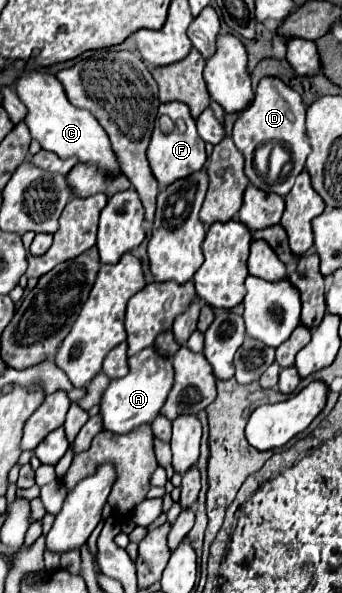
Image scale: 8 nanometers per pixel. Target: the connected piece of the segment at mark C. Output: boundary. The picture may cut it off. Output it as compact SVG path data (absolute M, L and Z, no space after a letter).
M24 66L22 78L18 78L16 82L16 94L20 102L28 108L26 126L30 130L30 136L38 140L44 150L54 152L58 158L78 156L80 162L96 162L108 174L120 172L108 136L104 134L96 118L88 114L88 110L80 110L68 102L68 98L64 96L64 88L56 80L56 76L42 74L30 66Z

